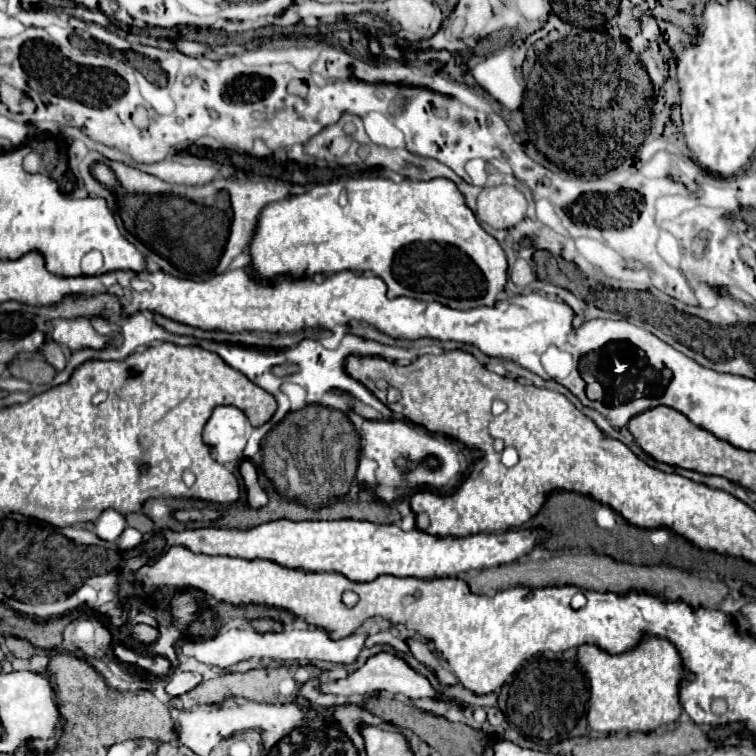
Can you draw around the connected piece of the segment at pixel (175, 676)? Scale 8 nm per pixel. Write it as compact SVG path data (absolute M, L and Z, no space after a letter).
M175 670L169 680L167 680L167 686L165 686L165 692L171 697L181 696L189 690L193 690L197 684L201 682L201 674L197 672L181 672L181 670Z

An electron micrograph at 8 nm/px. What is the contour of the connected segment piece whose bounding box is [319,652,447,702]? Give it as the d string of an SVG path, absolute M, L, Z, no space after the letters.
M377 652L373 654L371 658L367 658L367 662L357 668L355 672L347 674L347 678L341 678L341 680L333 680L333 682L321 682L319 684L319 690L323 694L333 694L333 696L373 696L373 692L393 692L395 696L401 696L401 698L425 698L425 696L431 696L433 700L443 700L447 702L447 698L431 686L431 682L421 676L419 672L415 672L403 658L391 654L391 652Z

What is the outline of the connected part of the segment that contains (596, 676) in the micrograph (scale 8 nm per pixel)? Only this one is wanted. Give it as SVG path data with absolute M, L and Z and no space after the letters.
M661 638L645 640L623 654L609 654L595 644L583 644L577 650L577 658L591 684L587 722L593 730L603 734L621 730L651 732L679 718L679 680L683 676L683 666L671 642Z

